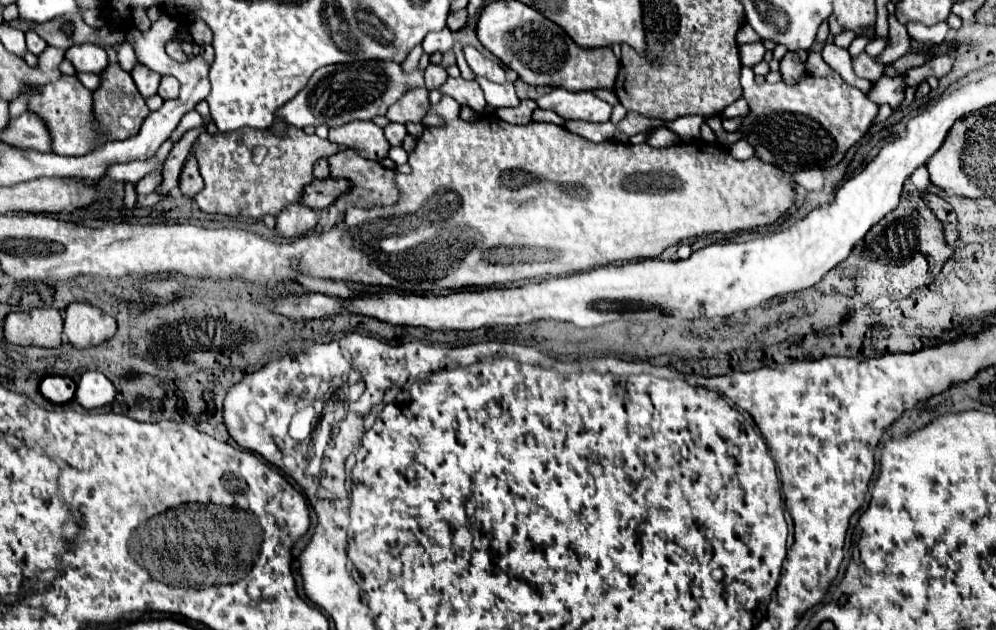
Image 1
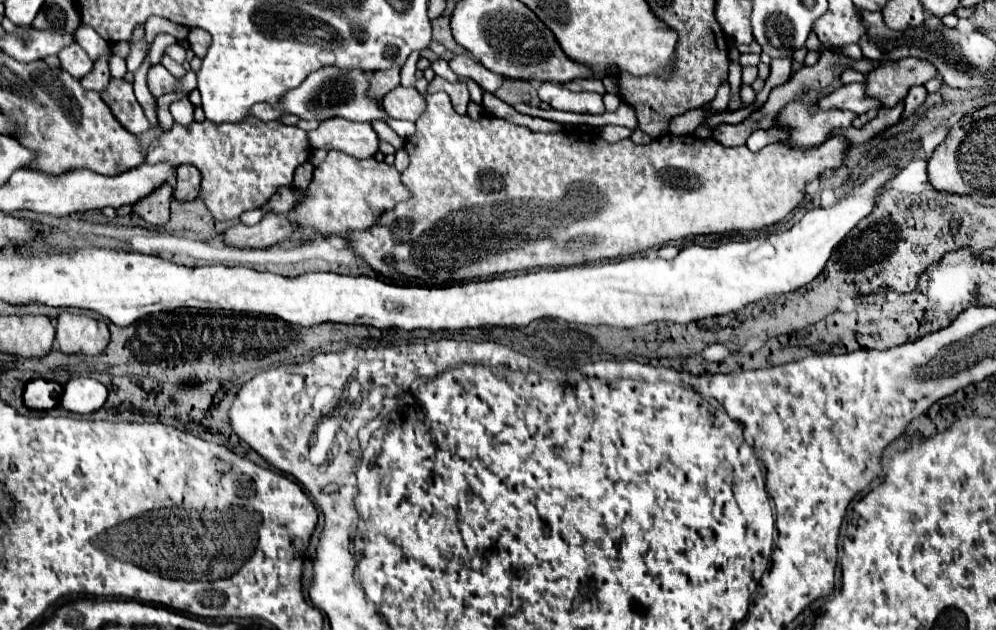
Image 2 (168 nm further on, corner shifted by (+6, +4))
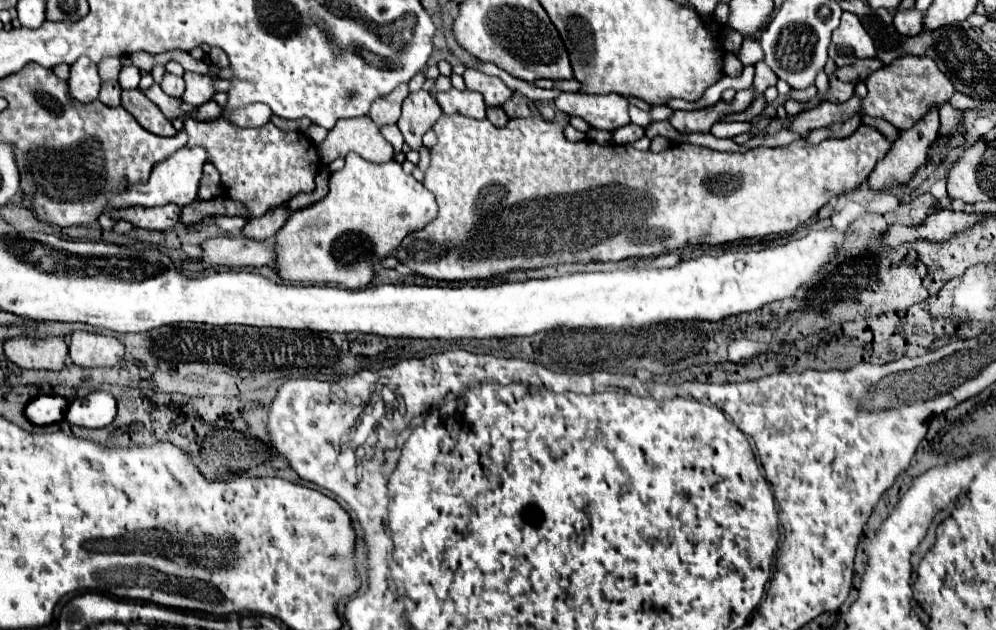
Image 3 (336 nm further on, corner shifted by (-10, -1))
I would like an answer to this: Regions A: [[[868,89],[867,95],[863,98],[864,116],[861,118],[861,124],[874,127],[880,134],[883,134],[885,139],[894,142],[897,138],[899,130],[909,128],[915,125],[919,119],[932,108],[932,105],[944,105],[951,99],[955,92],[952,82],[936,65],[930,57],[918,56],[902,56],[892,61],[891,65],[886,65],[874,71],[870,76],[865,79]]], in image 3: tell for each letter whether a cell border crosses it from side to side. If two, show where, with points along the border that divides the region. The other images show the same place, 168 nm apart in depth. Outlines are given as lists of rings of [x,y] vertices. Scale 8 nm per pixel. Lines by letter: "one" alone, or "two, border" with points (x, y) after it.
A: two, border (864, 114), (888, 120), (899, 129)

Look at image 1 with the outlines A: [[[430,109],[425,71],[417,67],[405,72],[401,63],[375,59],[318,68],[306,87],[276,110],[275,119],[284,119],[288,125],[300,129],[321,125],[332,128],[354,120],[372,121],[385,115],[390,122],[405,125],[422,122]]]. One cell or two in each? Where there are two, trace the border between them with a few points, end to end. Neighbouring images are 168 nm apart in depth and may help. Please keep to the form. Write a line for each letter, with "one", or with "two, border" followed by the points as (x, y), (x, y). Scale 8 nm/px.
A: two, border (424, 87), (416, 87), (406, 91), (385, 114)

